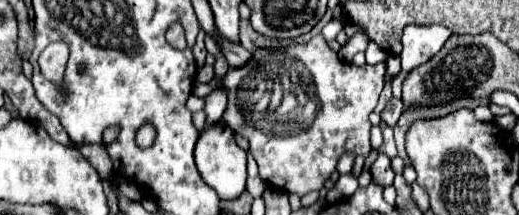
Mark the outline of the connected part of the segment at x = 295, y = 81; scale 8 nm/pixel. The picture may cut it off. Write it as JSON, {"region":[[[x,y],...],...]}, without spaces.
{"region":[[[315,35],[307,43],[297,43],[291,47],[257,49],[245,65],[229,67],[225,77],[213,79],[209,83],[197,81],[193,85],[193,95],[207,97],[213,89],[225,89],[229,103],[223,115],[223,123],[249,141],[249,151],[259,165],[261,179],[277,189],[305,195],[309,191],[323,189],[323,183],[331,177],[343,153],[351,151],[363,157],[369,155],[369,113],[375,109],[383,85],[385,61],[373,67],[357,67],[353,63],[341,61],[337,53],[327,47],[323,35]]]}

